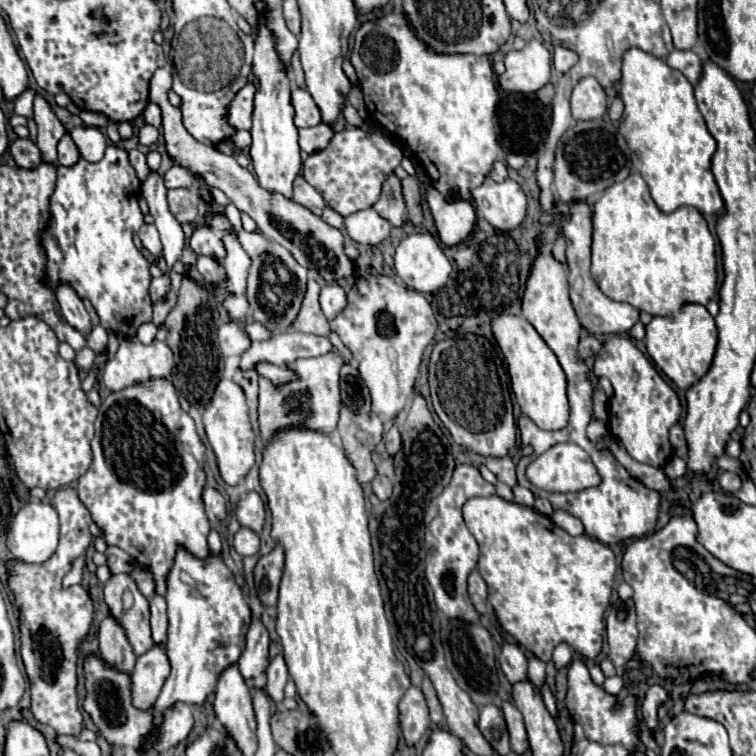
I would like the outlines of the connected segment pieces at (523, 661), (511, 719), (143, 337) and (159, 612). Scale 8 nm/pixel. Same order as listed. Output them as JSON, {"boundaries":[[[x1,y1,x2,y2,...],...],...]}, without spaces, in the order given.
{"boundaries":[[[509,642,503,644,499,664,511,684,527,680,527,656,517,644,509,644]],[[503,700,501,702,501,712,505,716,505,722,507,722,507,728,509,728,509,738,511,738,511,748,517,752,517,754,523,754,527,748,529,748,529,742,527,742,527,734,525,734,525,726,523,726,523,716,521,712,517,710,517,706,513,706,511,702]],[[153,322,149,324,143,324,139,330,137,330,137,338,143,342,143,344,151,344,155,340,155,334,157,334,157,326]],[[153,596,151,604,151,636,155,644,165,644,167,640,167,604,163,596]]]}

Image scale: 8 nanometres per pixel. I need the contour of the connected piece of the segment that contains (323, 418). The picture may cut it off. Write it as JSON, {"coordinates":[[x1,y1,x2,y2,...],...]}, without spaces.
{"coordinates":[[337,350,319,356,319,358,303,358,289,364,291,370,297,372,299,380,289,382,283,388,275,388,269,380,259,378,259,426,261,438,267,440,271,434,285,426,305,426,311,430,331,434,337,428,341,410,340,370,343,358]]}

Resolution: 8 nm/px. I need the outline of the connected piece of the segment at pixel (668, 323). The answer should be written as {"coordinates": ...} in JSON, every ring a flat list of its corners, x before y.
{"coordinates":[[683,304,673,318,655,316,647,326,645,346,655,366,673,380,681,390,697,384,711,368,715,348,717,348,717,326,713,316,705,306,699,304]]}

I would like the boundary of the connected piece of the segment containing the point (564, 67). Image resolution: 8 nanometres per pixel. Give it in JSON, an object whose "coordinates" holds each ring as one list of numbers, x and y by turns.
{"coordinates":[[555,46,553,66,555,66,559,72,567,72,575,62,577,62,577,54,575,54,573,50,563,48,563,46]]}

